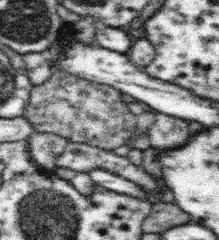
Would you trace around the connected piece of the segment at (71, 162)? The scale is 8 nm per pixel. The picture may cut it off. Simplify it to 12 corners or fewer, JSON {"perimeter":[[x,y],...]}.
{"perimeter":[[68,142],[55,163],[88,172],[109,170],[160,196],[158,180],[128,157]]}

